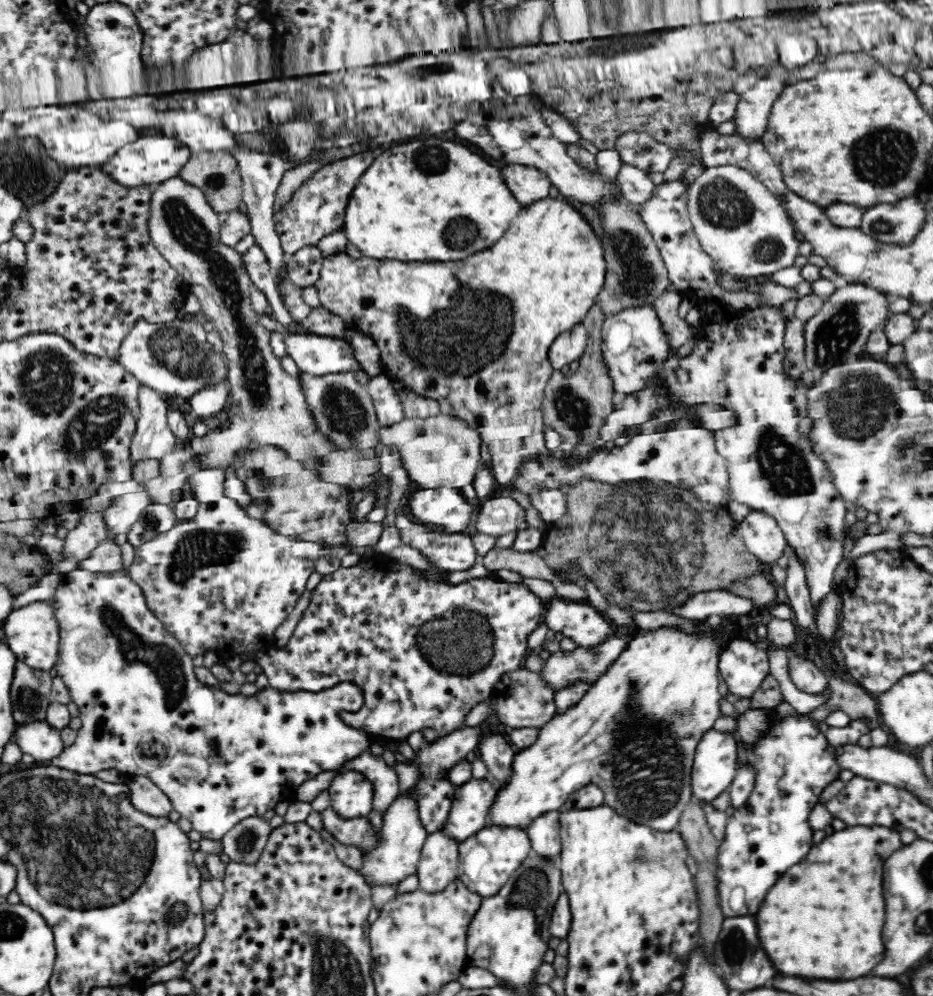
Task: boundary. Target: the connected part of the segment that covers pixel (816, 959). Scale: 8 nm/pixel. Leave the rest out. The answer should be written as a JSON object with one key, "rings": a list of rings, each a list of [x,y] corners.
{"rings":[[[852,826],[834,831],[814,845],[808,856],[793,864],[772,886],[762,906],[762,936],[766,950],[774,960],[774,966],[784,974],[832,978],[832,980],[854,980],[870,974],[876,964],[886,956],[884,946],[884,922],[886,922],[886,898],[882,888],[882,866],[904,844],[898,832],[884,826]]]}

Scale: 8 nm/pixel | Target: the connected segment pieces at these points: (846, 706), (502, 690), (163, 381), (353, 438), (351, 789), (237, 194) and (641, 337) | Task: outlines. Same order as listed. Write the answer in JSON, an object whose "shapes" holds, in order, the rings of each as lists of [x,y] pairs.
{"shapes":[[[[829,676],[831,699],[818,706],[814,712],[808,714],[808,720],[820,723],[830,713],[835,711],[846,712],[852,721],[864,721],[870,729],[880,727],[878,703],[874,697],[860,685],[844,681],[841,677]]],[[[524,666],[503,672],[491,690],[488,698],[491,701],[491,714],[494,714],[505,728],[514,730],[534,727],[540,730],[556,716],[554,692],[545,687],[537,672],[532,672]]],[[[174,320],[165,324],[138,321],[120,343],[117,361],[141,384],[154,388],[163,396],[182,396],[188,399],[206,384],[226,378],[226,357],[218,356],[207,344],[203,325]]],[[[301,372],[301,386],[306,393],[308,407],[314,414],[318,431],[344,449],[372,448],[379,442],[379,422],[372,397],[366,386],[356,382],[351,372],[340,372],[324,377],[314,377]]],[[[341,772],[327,790],[329,806],[342,820],[364,817],[372,810],[374,789],[360,772]]],[[[221,151],[191,153],[188,162],[180,170],[179,177],[188,184],[202,189],[208,204],[218,214],[238,209],[240,202],[243,201],[244,185],[242,185],[240,167],[238,166],[238,159],[231,153],[222,153]]],[[[652,305],[626,308],[618,314],[607,316],[603,322],[599,348],[613,392],[628,396],[646,388],[664,386],[663,373],[671,347],[664,324]]]]}

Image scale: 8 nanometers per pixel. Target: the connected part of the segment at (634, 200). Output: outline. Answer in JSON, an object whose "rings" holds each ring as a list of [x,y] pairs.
{"rings":[[[622,161],[616,183],[626,203],[630,206],[645,203],[654,187],[649,173],[632,164]]]}

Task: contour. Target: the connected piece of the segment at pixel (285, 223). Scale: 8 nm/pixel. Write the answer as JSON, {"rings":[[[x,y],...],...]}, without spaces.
{"rings":[[[364,151],[322,165],[304,180],[285,203],[281,204],[279,211],[273,214],[273,219],[287,257],[306,246],[317,246],[322,237],[343,228],[346,206],[352,191],[358,184],[358,178],[370,168],[374,159],[371,152]]]}

